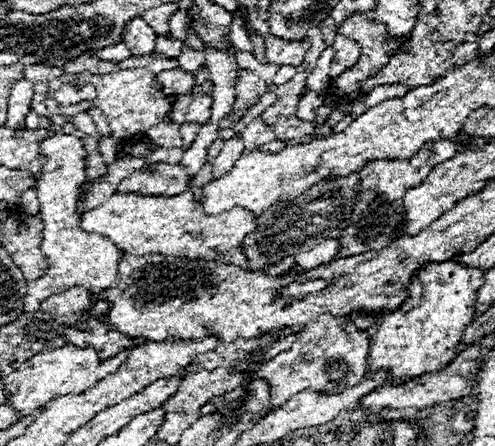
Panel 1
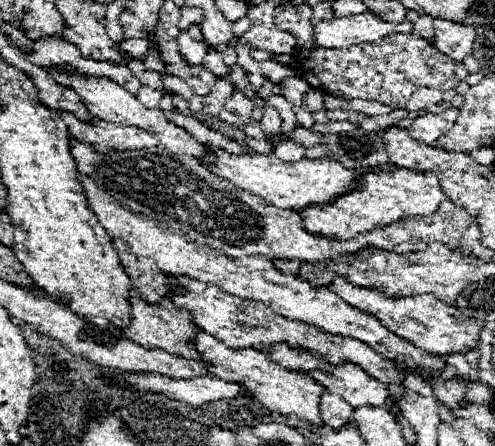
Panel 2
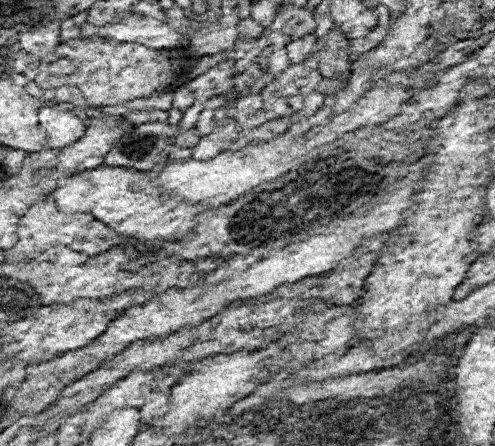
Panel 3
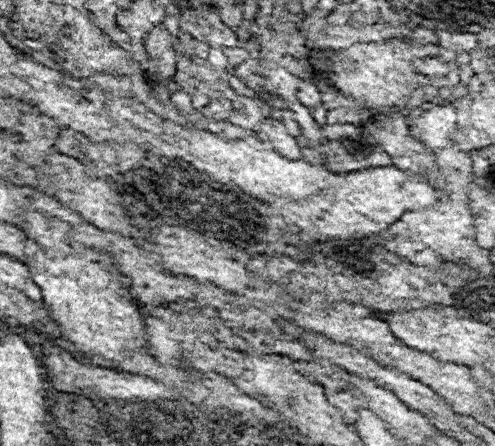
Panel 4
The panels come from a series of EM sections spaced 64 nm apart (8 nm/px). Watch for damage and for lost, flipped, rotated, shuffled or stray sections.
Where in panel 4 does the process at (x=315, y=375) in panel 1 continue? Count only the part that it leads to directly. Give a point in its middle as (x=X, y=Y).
(x=179, y=335)

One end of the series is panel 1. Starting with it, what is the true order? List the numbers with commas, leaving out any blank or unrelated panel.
1, 4, 3, 2

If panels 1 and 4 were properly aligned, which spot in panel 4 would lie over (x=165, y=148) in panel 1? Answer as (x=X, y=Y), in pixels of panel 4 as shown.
(x=343, y=125)

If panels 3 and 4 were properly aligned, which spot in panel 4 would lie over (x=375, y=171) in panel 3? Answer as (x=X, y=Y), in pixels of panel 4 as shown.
(x=119, y=171)

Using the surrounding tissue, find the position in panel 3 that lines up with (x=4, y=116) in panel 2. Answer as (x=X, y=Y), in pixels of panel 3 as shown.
(x=490, y=116)

